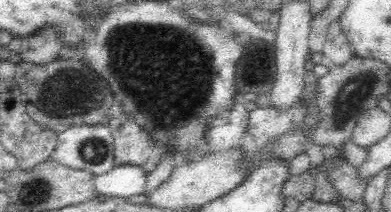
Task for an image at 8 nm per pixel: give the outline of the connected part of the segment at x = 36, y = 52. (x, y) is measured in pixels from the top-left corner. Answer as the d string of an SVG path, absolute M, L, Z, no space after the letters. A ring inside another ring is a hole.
M48 29L41 31L40 34L22 39L19 56L24 63L42 65L54 62L59 57L61 49L62 43L56 31Z

